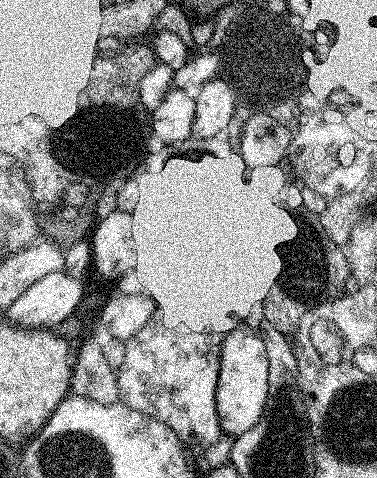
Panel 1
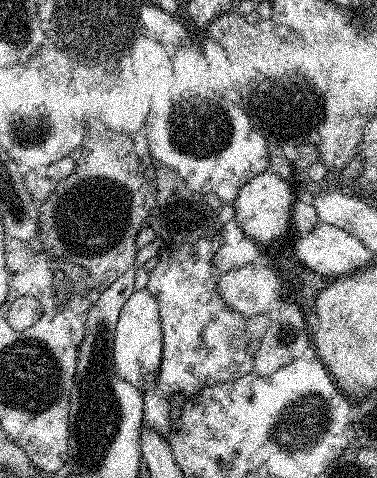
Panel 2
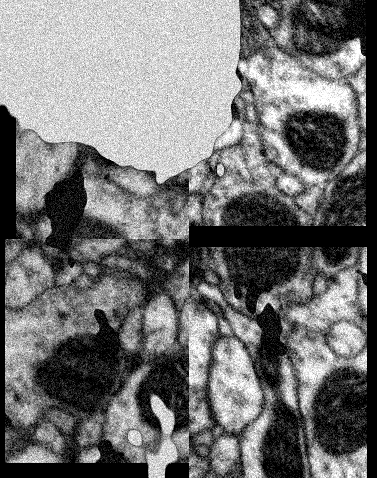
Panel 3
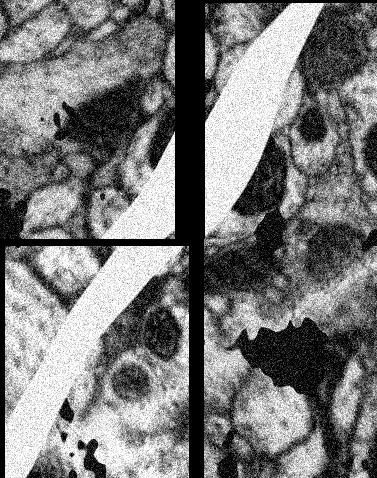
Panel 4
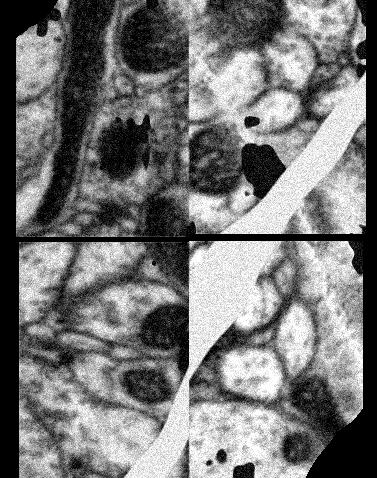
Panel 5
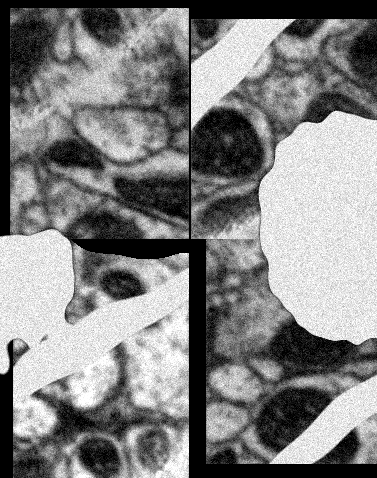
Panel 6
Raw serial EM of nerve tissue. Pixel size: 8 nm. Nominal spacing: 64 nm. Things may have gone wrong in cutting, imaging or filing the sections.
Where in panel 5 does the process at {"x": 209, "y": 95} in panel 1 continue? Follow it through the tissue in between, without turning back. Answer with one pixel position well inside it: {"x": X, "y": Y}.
{"x": 241, "y": 80}

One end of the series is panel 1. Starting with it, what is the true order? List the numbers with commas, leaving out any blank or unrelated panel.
1, 2, 3, 6, 4, 5

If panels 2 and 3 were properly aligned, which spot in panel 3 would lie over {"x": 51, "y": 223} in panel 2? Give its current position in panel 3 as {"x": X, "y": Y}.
{"x": 303, "y": 254}

